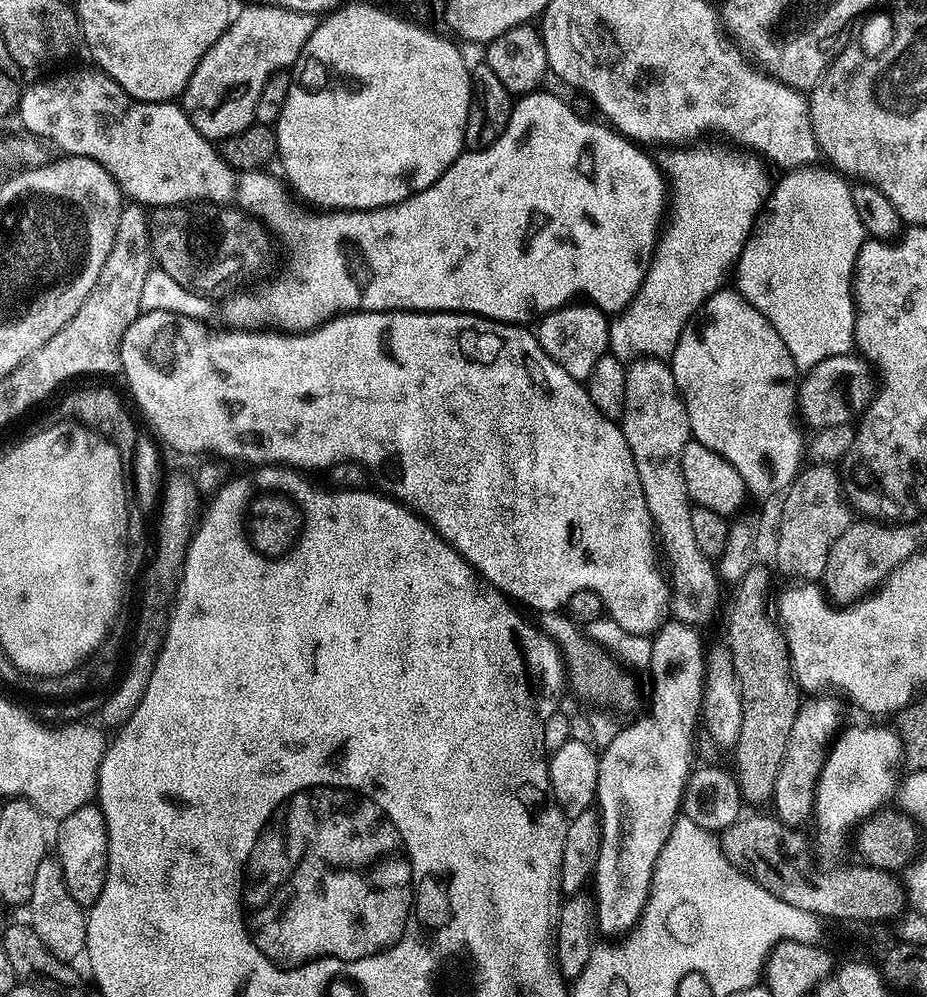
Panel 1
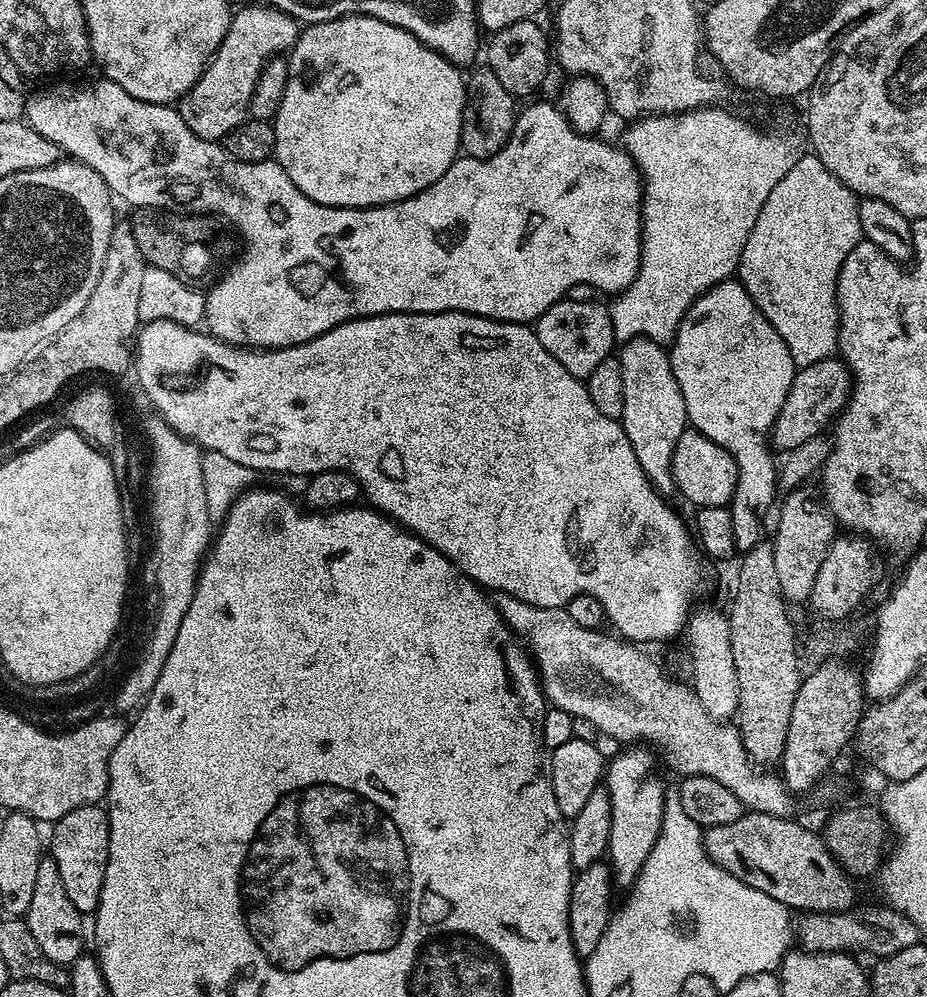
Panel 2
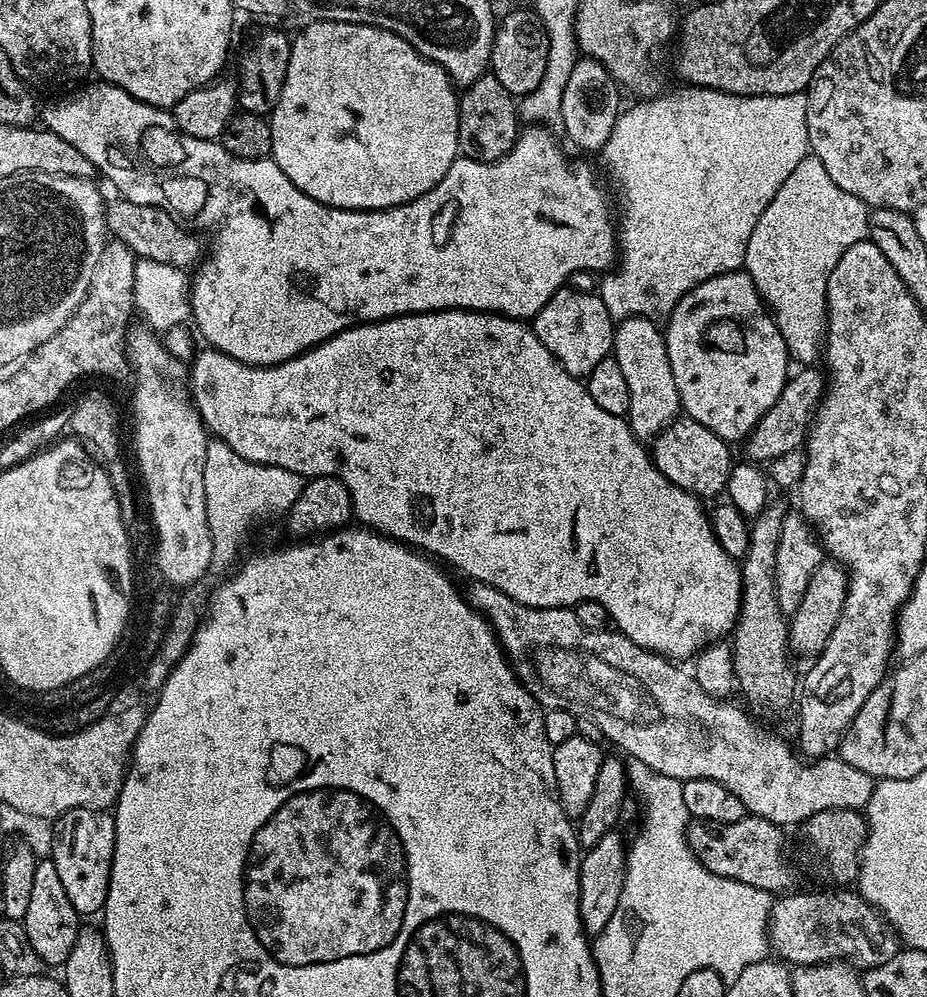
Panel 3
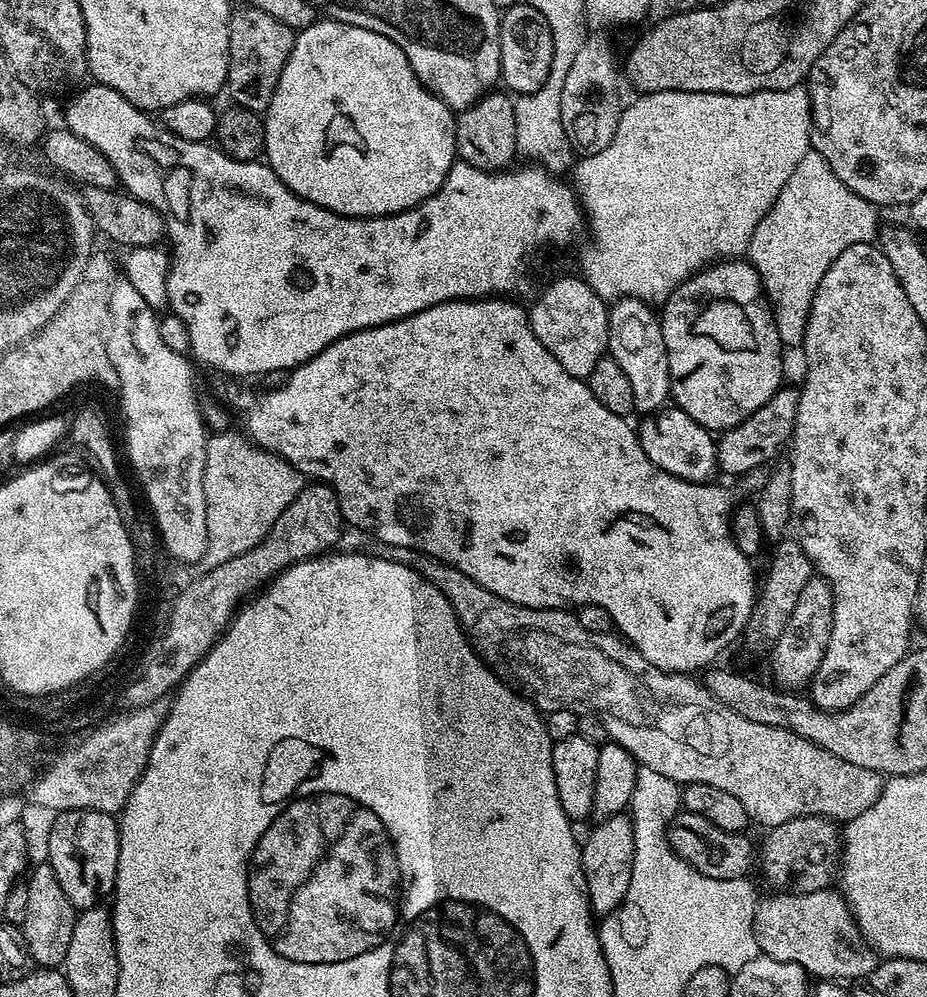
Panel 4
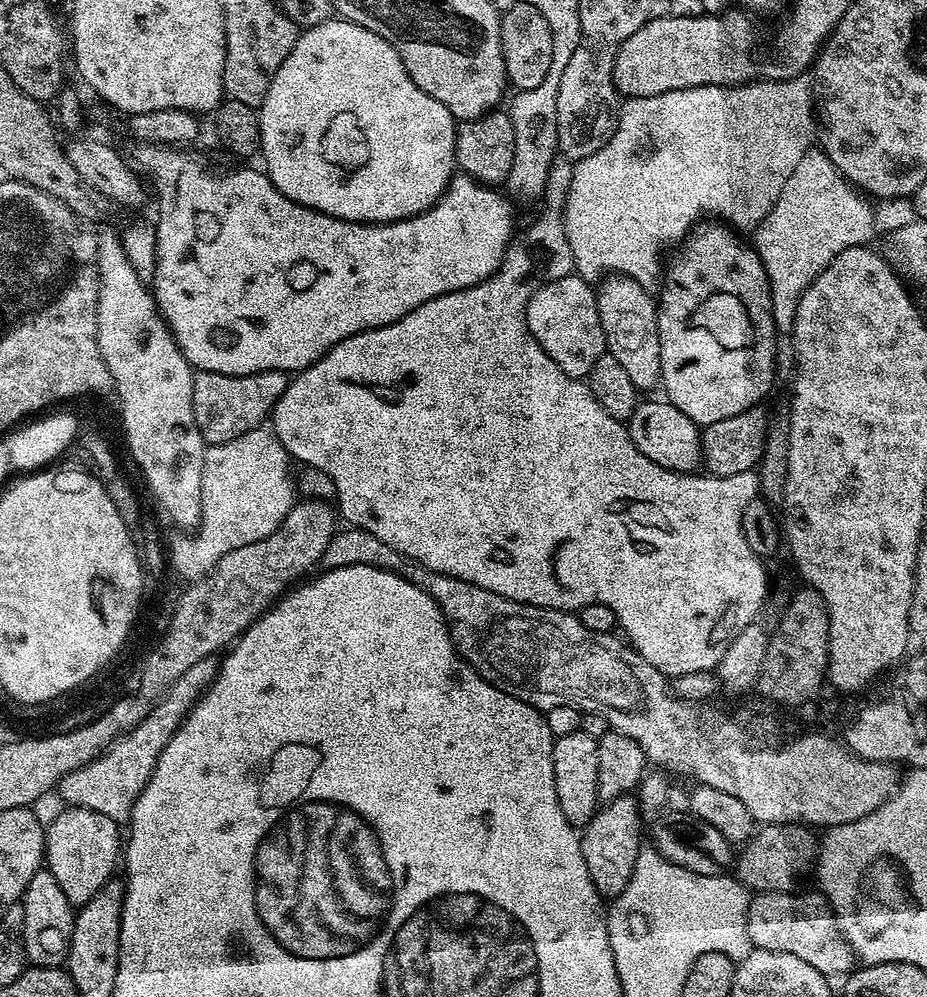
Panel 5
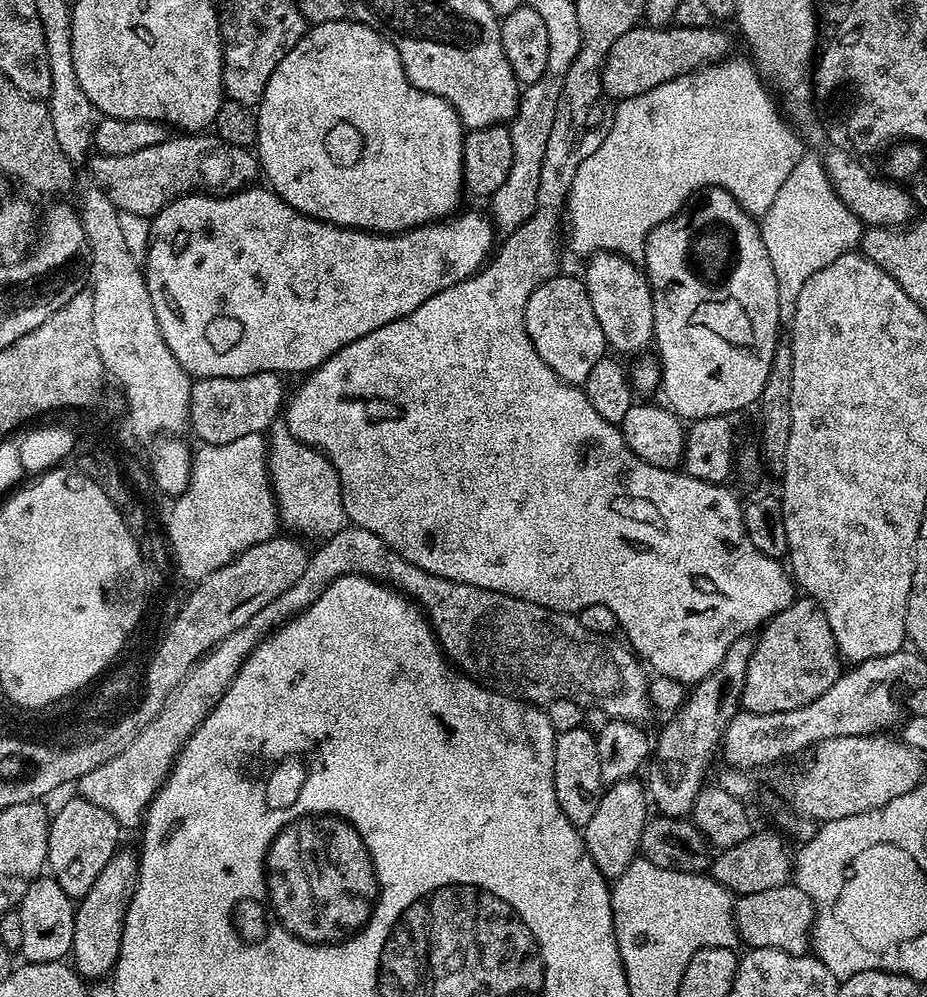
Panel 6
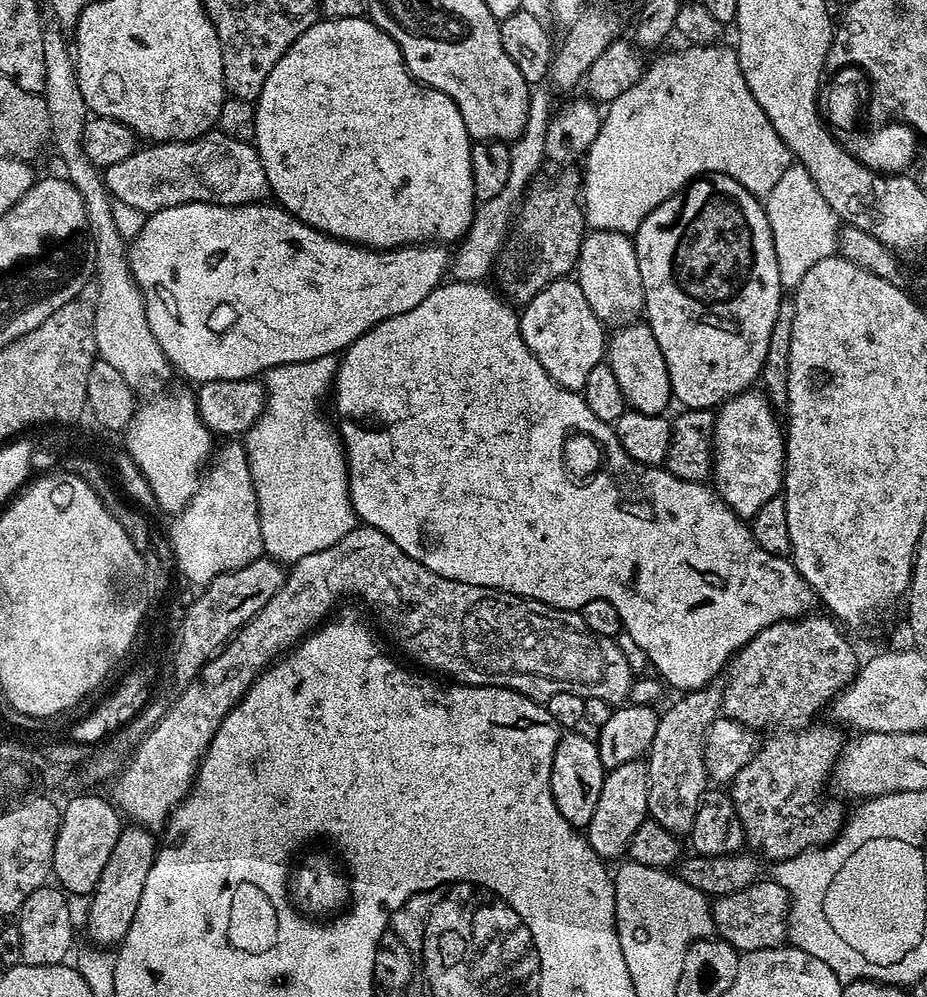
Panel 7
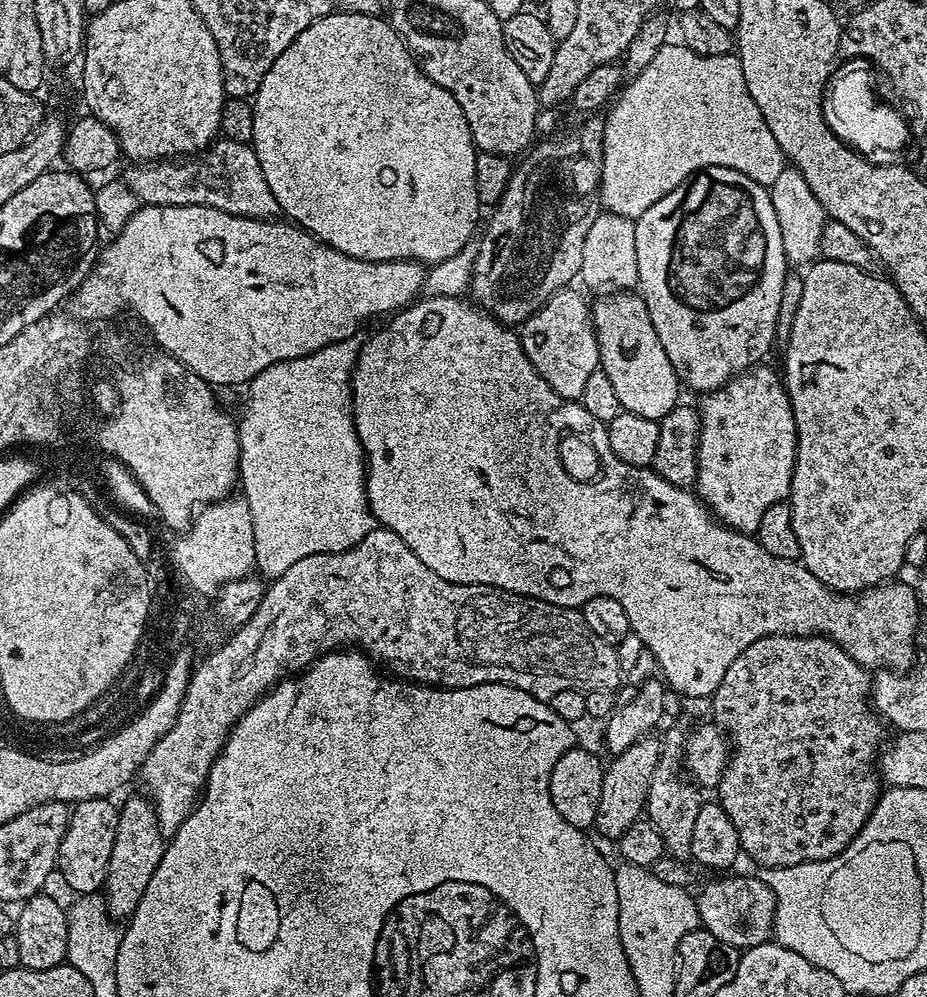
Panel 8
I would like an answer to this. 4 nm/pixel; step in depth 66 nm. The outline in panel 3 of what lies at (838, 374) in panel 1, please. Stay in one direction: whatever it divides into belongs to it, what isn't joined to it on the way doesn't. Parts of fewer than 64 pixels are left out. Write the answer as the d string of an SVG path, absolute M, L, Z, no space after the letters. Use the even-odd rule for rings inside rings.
M804 366L801 372L793 371L782 394L778 394L778 402L766 410L766 414L754 426L746 441L747 459L752 462L770 462L782 454L790 454L790 450L800 448L805 443L808 429L812 426L812 417L816 415L816 407L824 399L826 376L819 367Z

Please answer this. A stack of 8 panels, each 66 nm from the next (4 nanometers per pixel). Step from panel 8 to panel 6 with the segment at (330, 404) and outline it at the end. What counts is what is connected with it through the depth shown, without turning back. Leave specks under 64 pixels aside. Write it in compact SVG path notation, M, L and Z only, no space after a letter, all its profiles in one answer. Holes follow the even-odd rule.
M273 427L267 437L267 463L279 523L283 527L285 524L289 533L301 537L327 538L340 532L346 526L346 517L340 479L334 466L323 452L311 448L309 444L301 444L288 433L287 427L278 427Z

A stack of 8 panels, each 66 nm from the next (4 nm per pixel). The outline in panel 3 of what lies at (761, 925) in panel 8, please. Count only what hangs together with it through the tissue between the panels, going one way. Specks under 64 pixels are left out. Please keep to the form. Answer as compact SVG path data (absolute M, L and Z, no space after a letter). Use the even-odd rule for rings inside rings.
M793 891L781 895L768 915L771 951L777 952L775 955L781 961L792 966L829 964L831 960L842 960L853 969L867 970L882 966L882 962L890 962L890 958L901 951L902 941L892 931L888 921L864 901L859 891L832 891L836 892Z

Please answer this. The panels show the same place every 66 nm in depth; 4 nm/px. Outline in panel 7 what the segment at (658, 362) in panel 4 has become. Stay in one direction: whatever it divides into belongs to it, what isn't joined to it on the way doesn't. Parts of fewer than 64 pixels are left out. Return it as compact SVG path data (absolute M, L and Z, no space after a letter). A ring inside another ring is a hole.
M589 231L576 259L574 279L582 286L590 310L608 326L633 323L643 313L642 273L638 271L636 246L631 235L622 232Z

